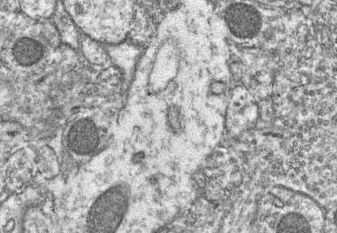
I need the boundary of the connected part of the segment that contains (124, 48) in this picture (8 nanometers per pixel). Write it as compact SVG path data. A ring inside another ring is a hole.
M128 38L118 44L105 45L110 62L120 69L123 76L121 95L124 97L124 104L143 47L133 43Z

